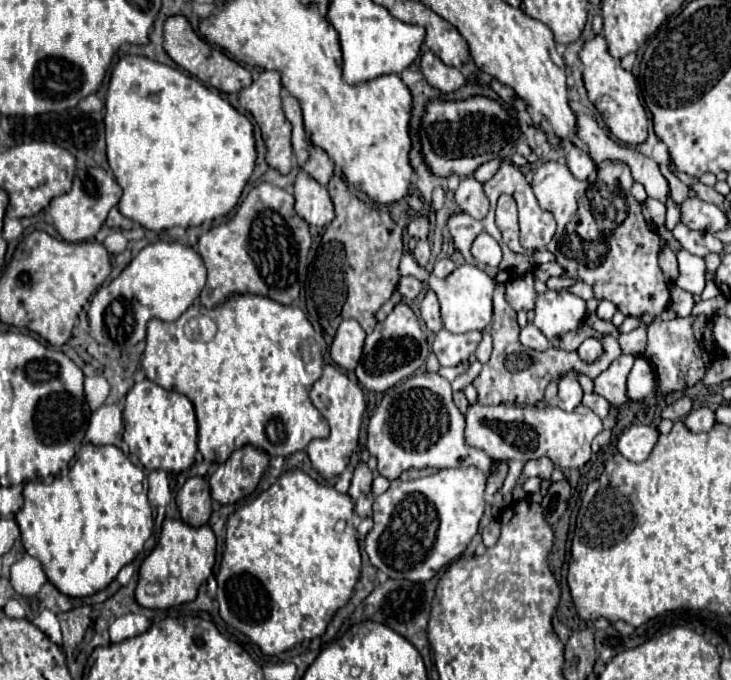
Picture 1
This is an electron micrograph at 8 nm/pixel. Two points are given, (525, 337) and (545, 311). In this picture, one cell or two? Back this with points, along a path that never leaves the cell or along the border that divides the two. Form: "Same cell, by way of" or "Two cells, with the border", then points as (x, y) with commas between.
Two cells, with the border (531, 321), (533, 323), (533, 326), (536, 326), (546, 336), (546, 339), (548, 339), (549, 342), (551, 342)

